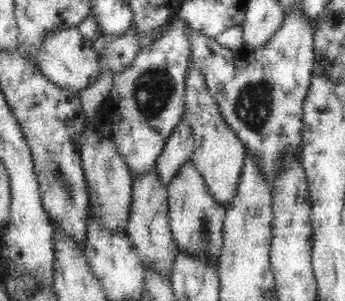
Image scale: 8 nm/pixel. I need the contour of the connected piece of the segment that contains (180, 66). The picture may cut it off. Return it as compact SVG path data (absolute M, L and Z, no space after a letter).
M182 19L173 23L168 32L160 36L149 47L140 49L137 57L120 72L114 75L113 87L110 97L115 109L112 115L113 140L123 156L125 164L129 166L132 174L149 174L156 167L157 158L161 155L167 138L172 134L173 128L183 118L185 109L185 76L188 67L193 64L191 44L189 37L191 27Z

